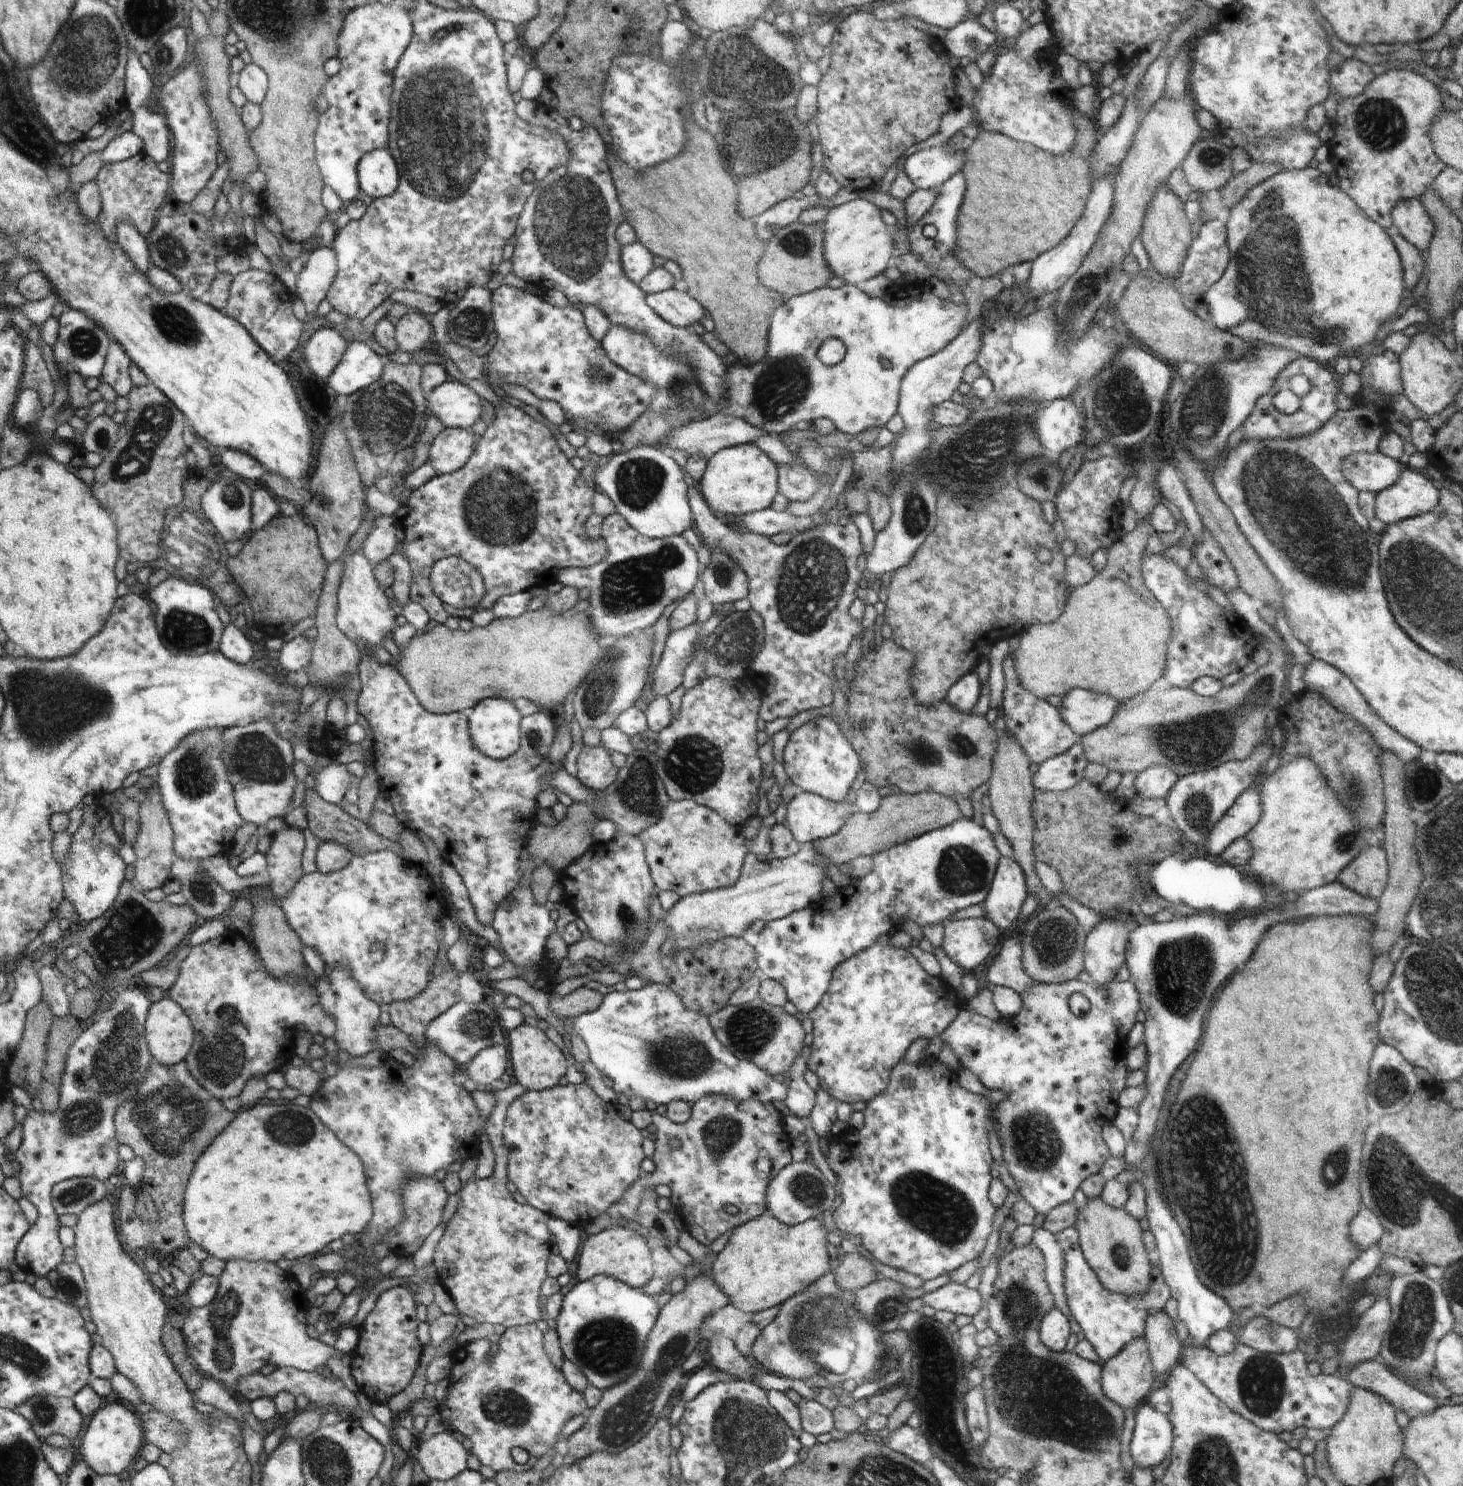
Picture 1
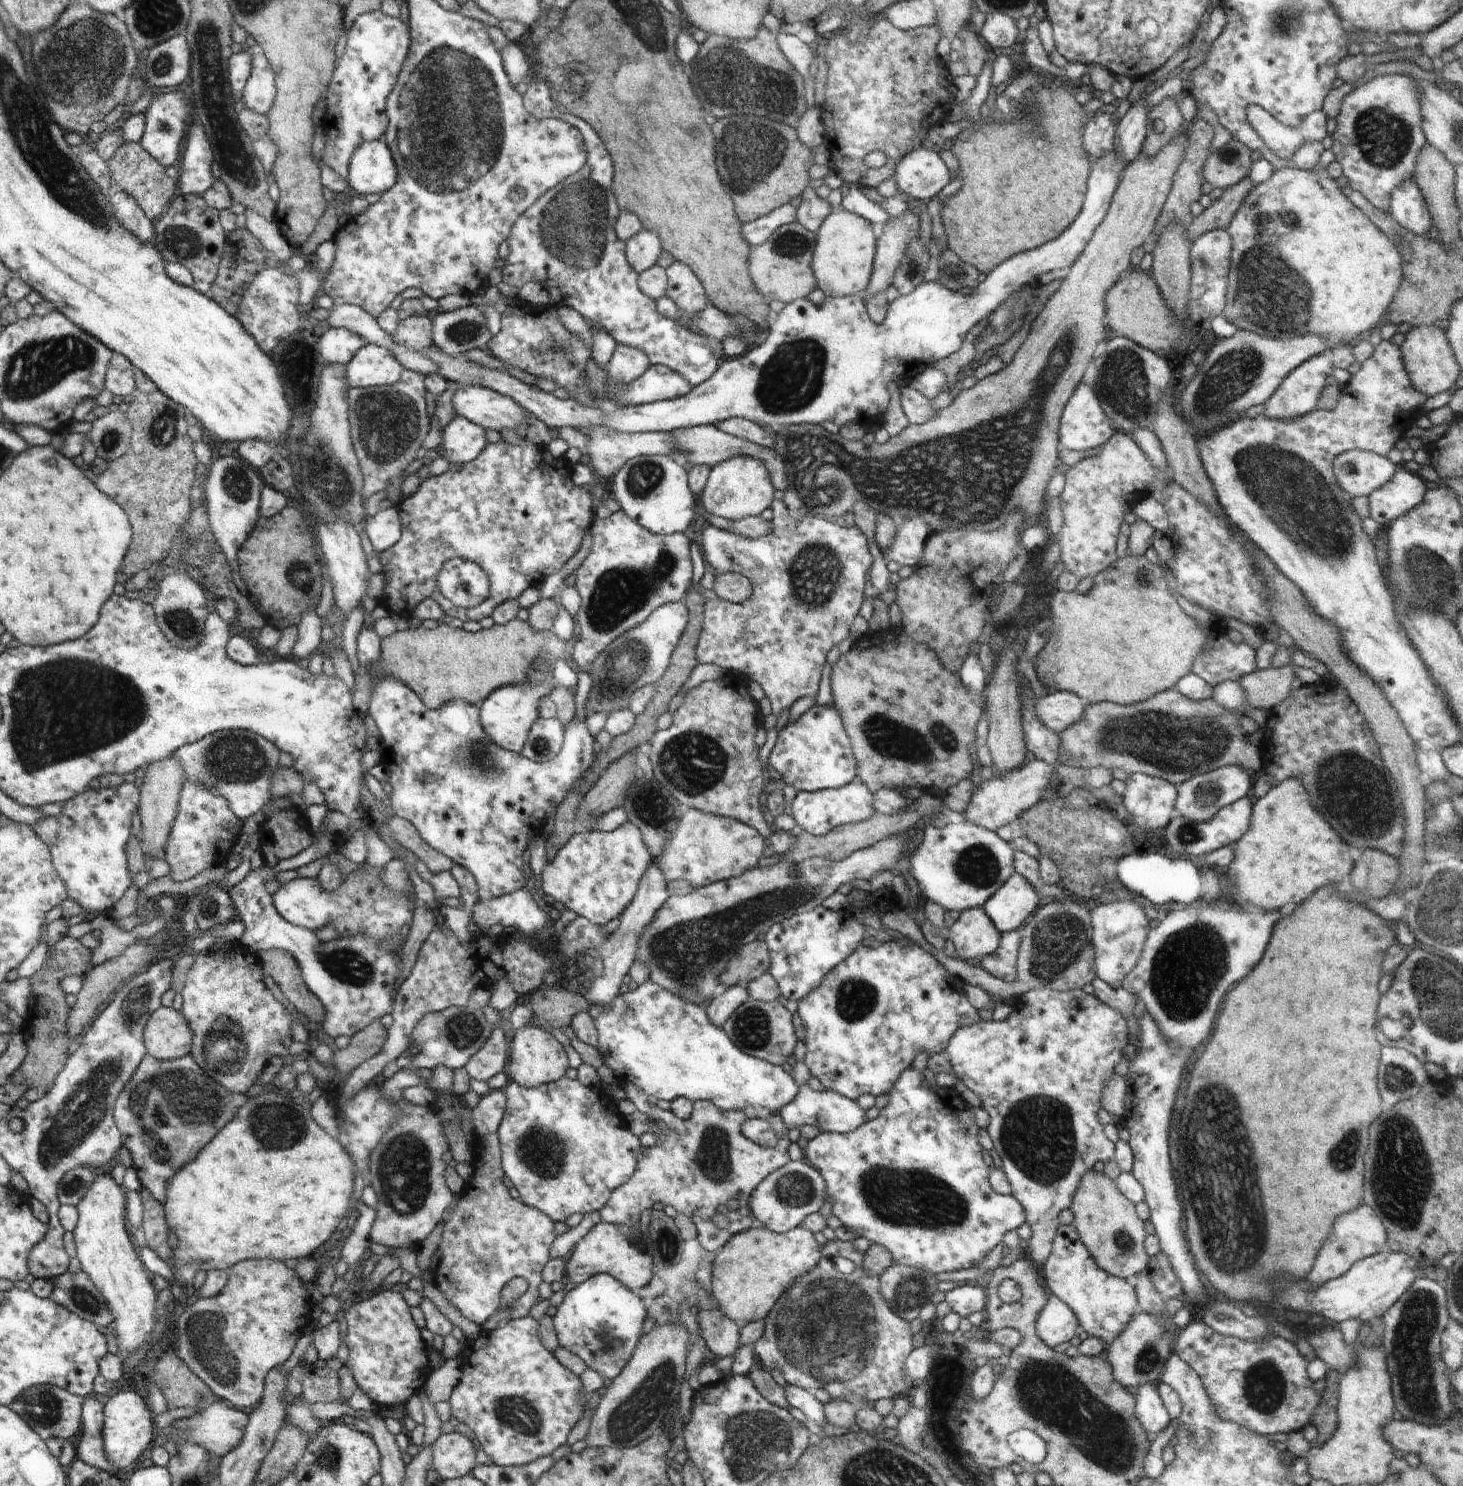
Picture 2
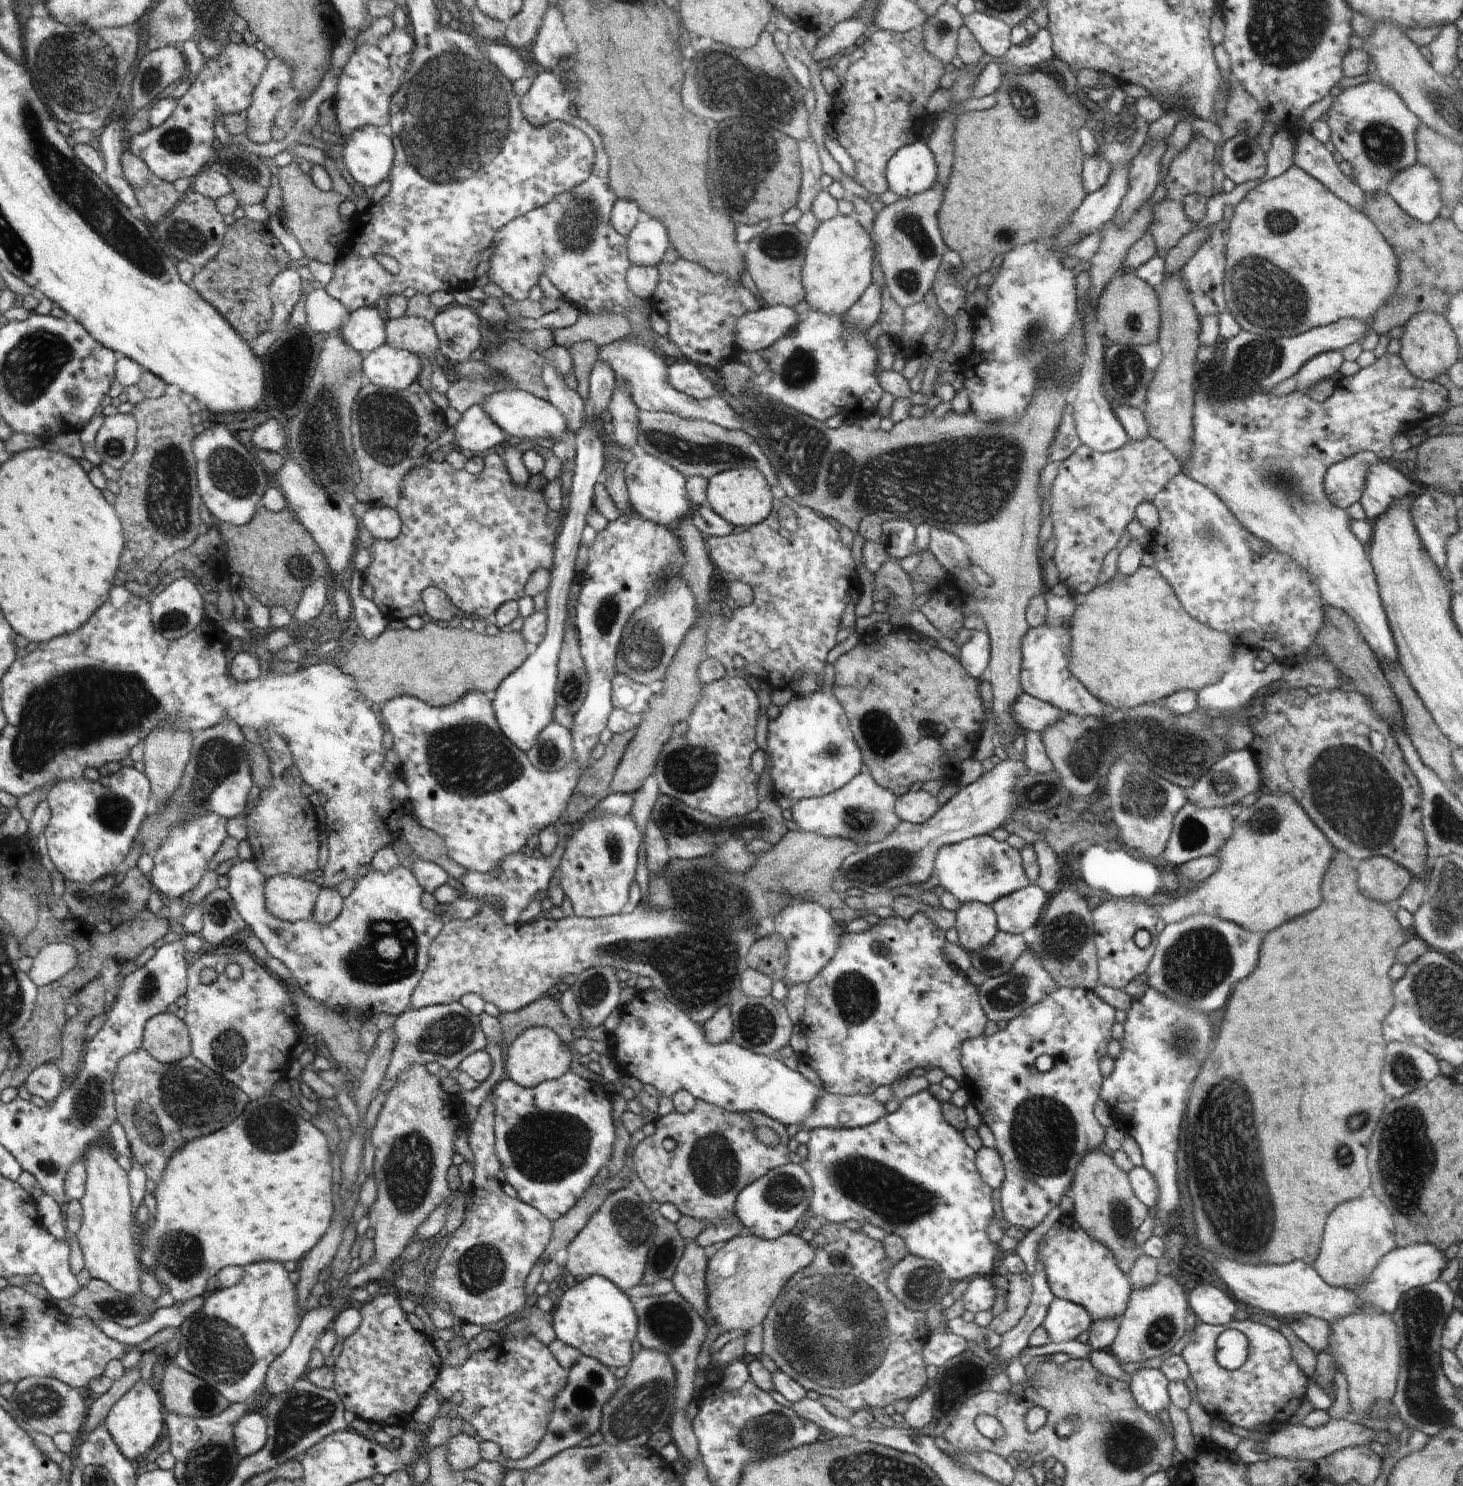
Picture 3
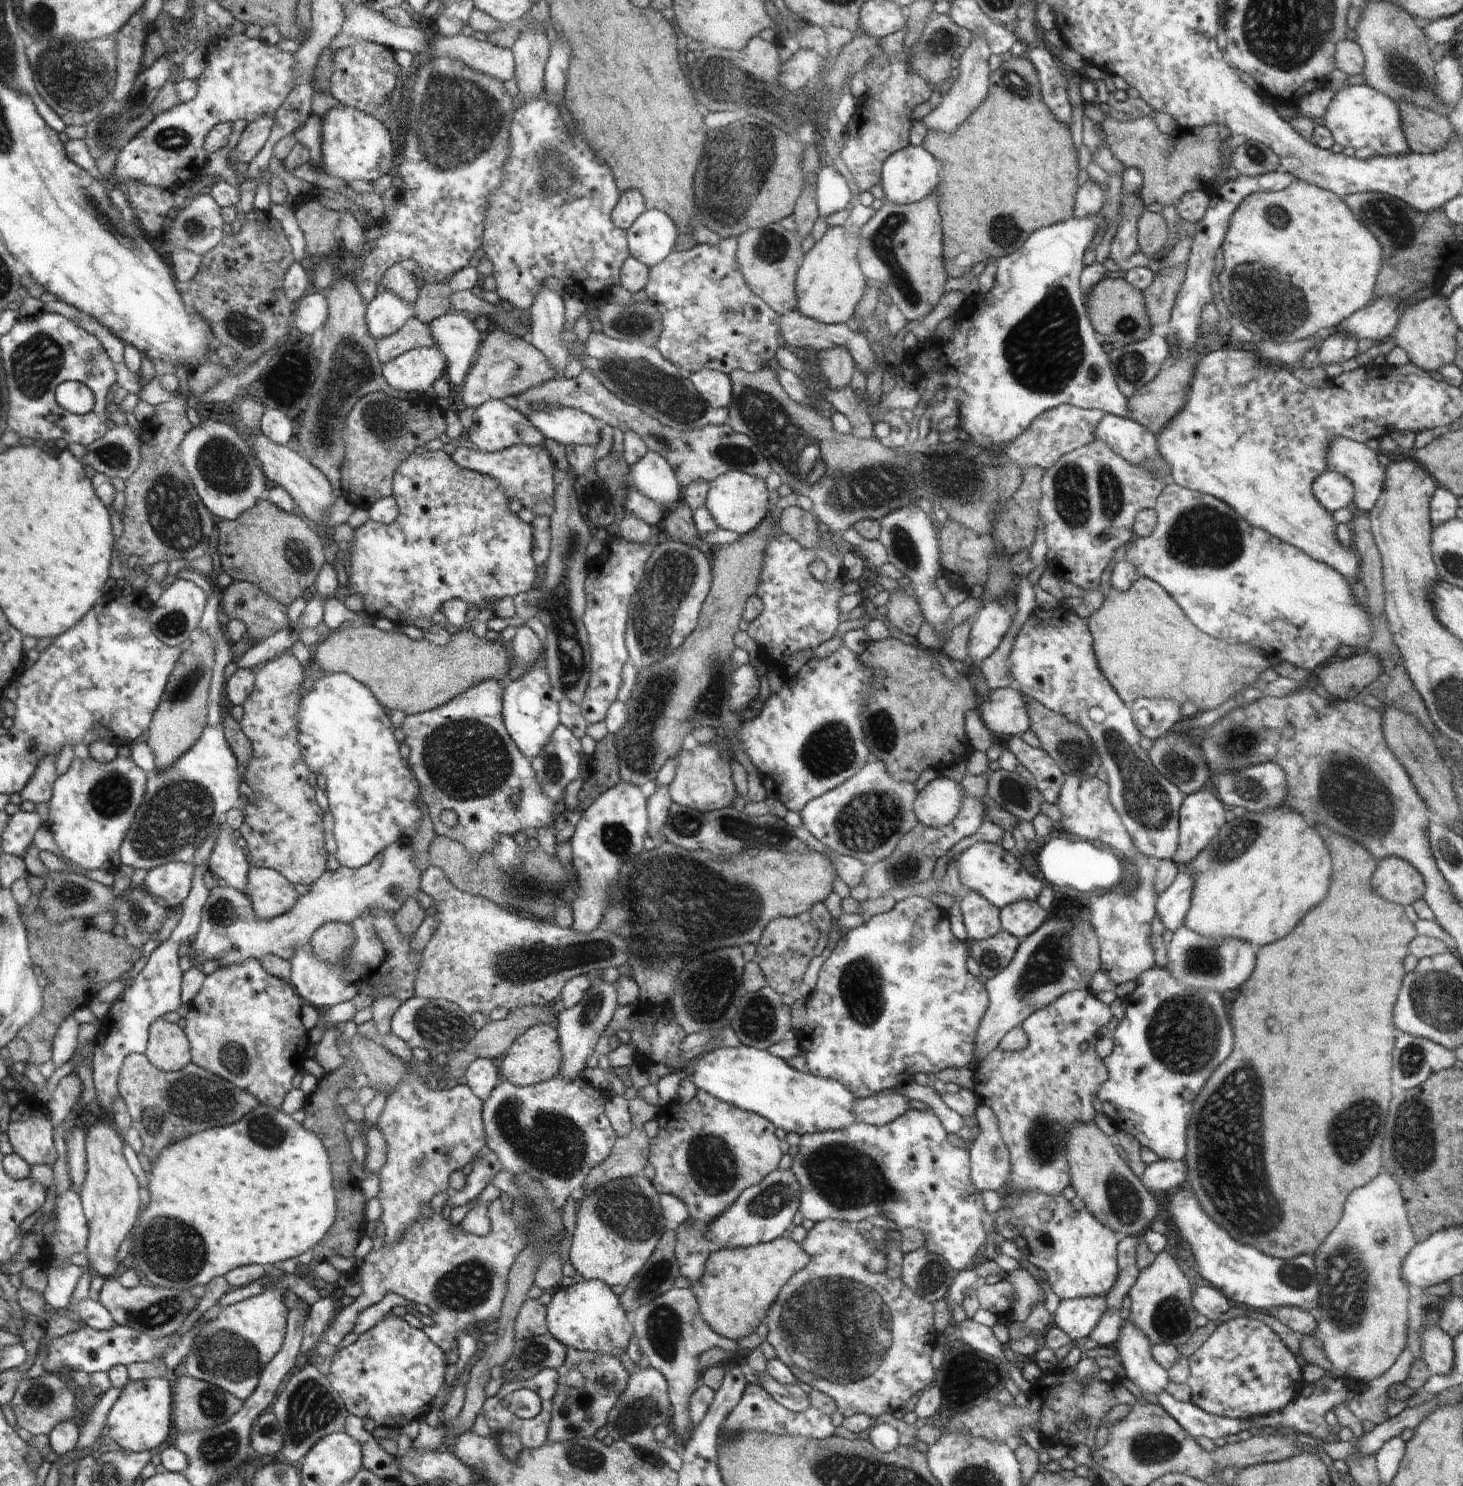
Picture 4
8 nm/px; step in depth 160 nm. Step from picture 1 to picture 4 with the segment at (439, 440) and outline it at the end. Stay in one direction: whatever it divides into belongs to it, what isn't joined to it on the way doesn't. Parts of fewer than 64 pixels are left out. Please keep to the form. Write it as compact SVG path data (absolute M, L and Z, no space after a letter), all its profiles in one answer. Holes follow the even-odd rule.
M502 399L487 400L476 409L472 425L466 429L465 437L474 442L476 448L487 453L503 451L516 445L538 446L544 444L546 439L541 430L531 425L528 417Z

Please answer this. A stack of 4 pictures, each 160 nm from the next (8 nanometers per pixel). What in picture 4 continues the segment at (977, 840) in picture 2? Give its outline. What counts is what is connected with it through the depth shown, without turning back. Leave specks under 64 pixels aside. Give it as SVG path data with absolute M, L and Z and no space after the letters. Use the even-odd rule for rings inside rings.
M974 843L970 847L961 845L954 858L961 884L989 899L999 909L1019 900L1036 901L1043 889L1042 882L1020 864L1017 855L994 843Z

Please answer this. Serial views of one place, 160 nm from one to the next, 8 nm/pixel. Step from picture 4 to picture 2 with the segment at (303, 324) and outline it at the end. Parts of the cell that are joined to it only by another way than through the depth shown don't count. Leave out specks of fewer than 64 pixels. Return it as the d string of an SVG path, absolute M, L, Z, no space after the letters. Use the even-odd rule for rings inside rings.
M1115 150L1104 155L1089 171L1083 209L1074 219L1074 222L1055 239L1034 250L1030 250L1030 252L1016 254L1014 258L1001 262L991 273L987 274L983 282L979 282L975 286L972 294L963 296L962 293L955 293L942 286L938 281L924 281L910 294L898 296L891 302L888 305L885 320L881 324L874 323L868 317L861 294L846 295L845 297L826 296L822 304L818 305L808 297L797 298L796 301L787 304L778 314L773 315L766 340L762 344L743 355L733 358L726 357L720 361L720 368L717 372L708 381L704 381L701 385L696 385L690 389L690 392L685 397L633 405L628 408L613 406L612 411L604 411L600 410L598 406L595 406L595 408L583 406L573 397L566 400L560 399L552 395L552 393L544 392L536 385L520 381L520 379L509 375L506 371L489 369L469 361L465 353L450 356L442 352L434 344L420 352L409 351L394 343L390 334L380 328L377 319L356 305L341 304L335 307L332 306L326 322L331 327L346 327L361 336L368 344L381 346L389 350L405 369L412 369L426 376L442 375L455 388L466 388L472 385L486 387L513 398L534 419L542 420L553 432L556 432L562 426L572 426L572 428L579 429L596 425L625 433L655 433L660 431L668 433L684 427L716 425L717 422L726 421L730 417L742 417L757 423L761 427L768 424L773 428L774 433L792 425L821 425L825 420L830 420L830 422L834 422L836 426L840 427L850 422L861 425L868 424L868 426L876 423L882 426L883 414L886 412L890 400L886 384L895 381L898 376L908 381L912 380L921 372L924 372L925 368L930 367L934 362L938 362L940 358L956 352L962 346L962 342L964 342L970 328L978 324L980 320L988 318L989 314L1000 307L1003 301L1010 299L1013 293L1030 284L1039 274L1046 273L1049 270L1068 268L1068 266L1071 267L1074 264L1087 242L1092 238L1097 226L1104 220L1114 191L1118 186L1120 172L1122 172L1122 168L1115 155Z

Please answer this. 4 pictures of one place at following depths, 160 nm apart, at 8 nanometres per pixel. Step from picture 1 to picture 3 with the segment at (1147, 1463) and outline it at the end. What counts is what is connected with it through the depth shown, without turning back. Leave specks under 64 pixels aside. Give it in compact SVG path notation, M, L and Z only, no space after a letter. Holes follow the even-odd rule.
M1142 1367L1131 1375L1128 1385L1136 1404L1150 1416L1157 1417L1160 1410L1168 1410L1171 1402L1168 1383L1160 1369Z

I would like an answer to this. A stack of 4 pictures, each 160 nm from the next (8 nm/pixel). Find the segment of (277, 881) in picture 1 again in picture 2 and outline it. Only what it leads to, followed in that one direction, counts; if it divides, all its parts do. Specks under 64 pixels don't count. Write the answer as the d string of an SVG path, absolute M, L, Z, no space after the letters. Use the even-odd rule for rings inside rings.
M296 807L277 809L260 823L255 847L261 852L264 864L271 868L296 857L312 844L307 812Z

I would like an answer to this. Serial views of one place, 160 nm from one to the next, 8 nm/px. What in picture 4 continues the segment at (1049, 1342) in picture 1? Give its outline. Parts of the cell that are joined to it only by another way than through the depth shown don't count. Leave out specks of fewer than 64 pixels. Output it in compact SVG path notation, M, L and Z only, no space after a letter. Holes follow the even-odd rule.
M1104 1295L1062 1299L1053 1314L1052 1324L1066 1331L1066 1334L1076 1342L1088 1338L1106 1311L1107 1300Z

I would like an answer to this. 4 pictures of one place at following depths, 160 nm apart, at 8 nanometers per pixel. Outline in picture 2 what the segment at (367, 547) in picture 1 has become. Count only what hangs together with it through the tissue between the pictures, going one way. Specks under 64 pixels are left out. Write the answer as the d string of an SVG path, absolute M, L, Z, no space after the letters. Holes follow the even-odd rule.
M396 506L379 510L363 524L369 549L381 553L401 537L401 519Z

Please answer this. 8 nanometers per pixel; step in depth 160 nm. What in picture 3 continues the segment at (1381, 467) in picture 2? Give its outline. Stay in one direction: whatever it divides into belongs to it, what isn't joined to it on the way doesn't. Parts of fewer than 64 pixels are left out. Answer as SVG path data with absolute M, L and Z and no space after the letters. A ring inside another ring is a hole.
M1360 451L1342 459L1325 472L1323 487L1330 502L1346 510L1361 499L1369 466L1380 461L1377 454Z

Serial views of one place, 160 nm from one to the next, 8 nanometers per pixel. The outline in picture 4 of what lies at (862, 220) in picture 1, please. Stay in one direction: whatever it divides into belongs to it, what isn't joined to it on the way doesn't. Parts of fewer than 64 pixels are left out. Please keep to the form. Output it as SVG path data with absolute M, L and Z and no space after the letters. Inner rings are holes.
M849 225L835 226L804 254L796 278L797 308L805 317L829 324L850 324L866 292L860 266L860 235Z

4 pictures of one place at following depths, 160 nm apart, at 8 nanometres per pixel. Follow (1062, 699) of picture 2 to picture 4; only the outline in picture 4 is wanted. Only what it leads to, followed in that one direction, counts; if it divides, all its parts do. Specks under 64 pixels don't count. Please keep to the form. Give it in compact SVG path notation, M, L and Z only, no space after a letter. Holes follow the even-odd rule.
M1015 685L990 690L979 713L983 723L996 736L1022 735L1030 728L1024 694Z

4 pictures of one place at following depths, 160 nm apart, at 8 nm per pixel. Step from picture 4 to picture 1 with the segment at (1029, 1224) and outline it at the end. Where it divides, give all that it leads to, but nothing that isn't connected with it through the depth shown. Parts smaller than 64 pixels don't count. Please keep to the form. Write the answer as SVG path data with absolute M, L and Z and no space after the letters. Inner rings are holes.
M1075 1227L1065 1228L1056 1235L1056 1238L1064 1251L1064 1290L1071 1316L1078 1322L1086 1340L1095 1348L1097 1355L1108 1360L1117 1355L1128 1342L1143 1337L1146 1317L1150 1313L1163 1310L1164 1305L1171 1297L1170 1289L1160 1269L1152 1263L1154 1277L1145 1293L1131 1297L1105 1289L1084 1258L1079 1234Z

